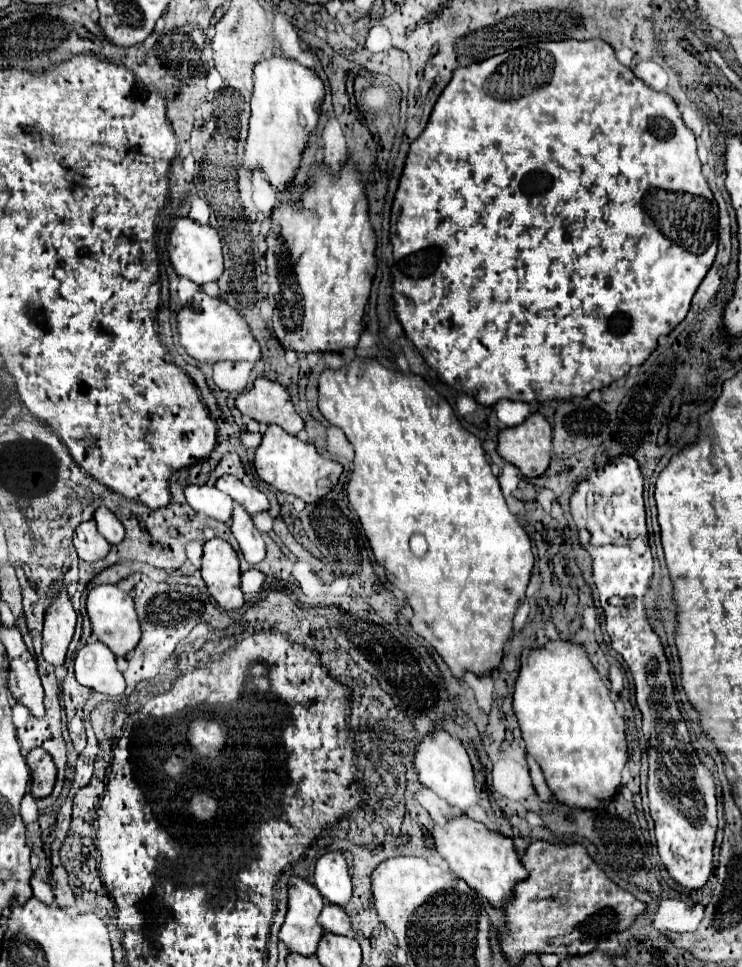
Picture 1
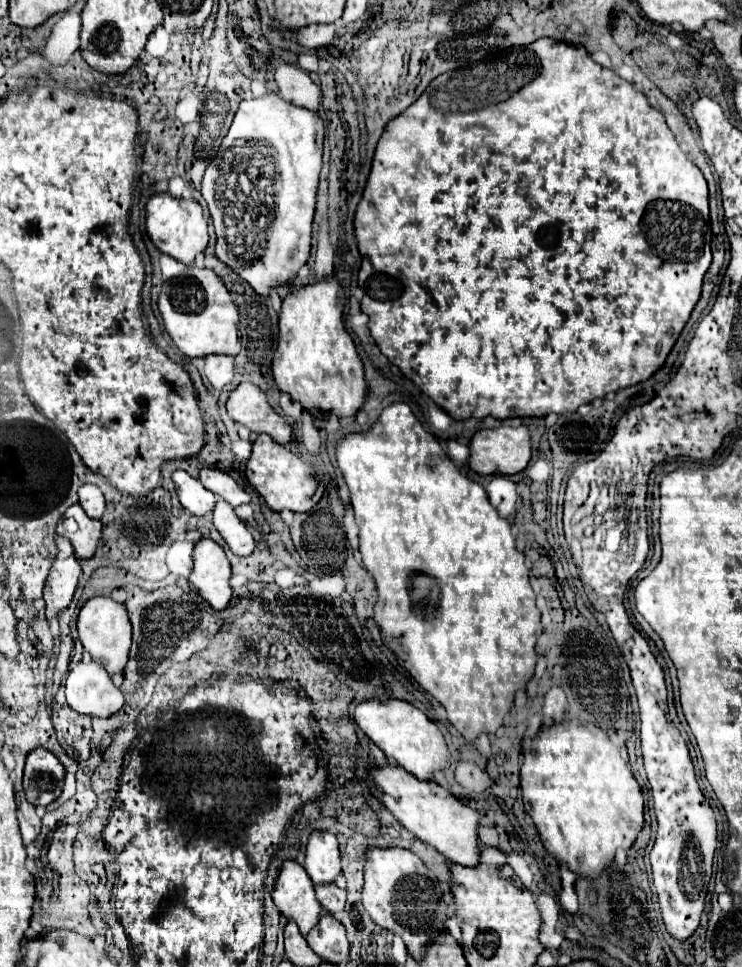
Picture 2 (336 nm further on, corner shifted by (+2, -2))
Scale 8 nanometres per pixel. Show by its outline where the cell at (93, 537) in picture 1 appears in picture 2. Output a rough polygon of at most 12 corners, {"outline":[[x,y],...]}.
{"outline":[[77,503],[60,518],[56,534],[72,542],[78,560],[92,558],[102,522]]}

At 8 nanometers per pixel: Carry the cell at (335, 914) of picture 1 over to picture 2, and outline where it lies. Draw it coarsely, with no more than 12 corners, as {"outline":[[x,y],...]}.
{"outline":[[336,884],[316,886],[316,898],[330,914],[344,910],[346,892]]}

